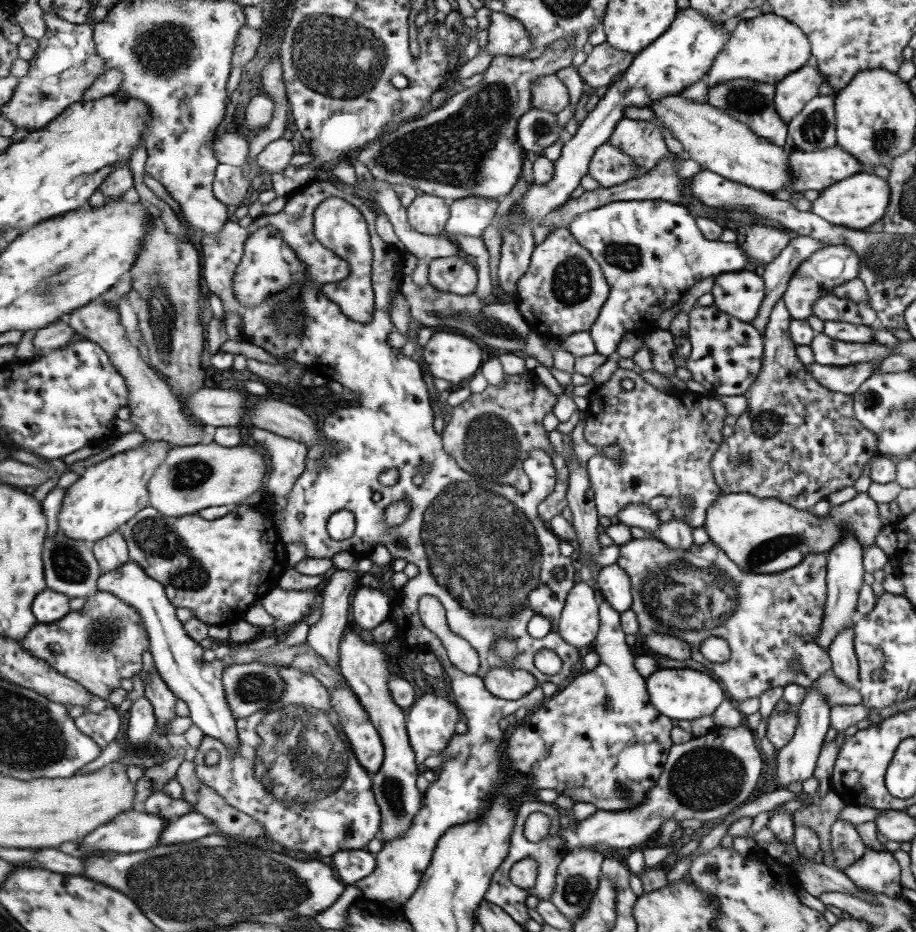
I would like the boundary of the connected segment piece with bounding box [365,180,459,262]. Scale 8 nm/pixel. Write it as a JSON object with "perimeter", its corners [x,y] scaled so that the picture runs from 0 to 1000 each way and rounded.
{"perimeter":[[[412,193],[407,197],[409,197],[409,204],[403,206],[403,202],[401,202],[398,208],[416,221],[420,232],[427,234],[427,238],[431,240],[431,249],[444,264],[444,270],[449,270],[455,279],[468,279],[468,281],[475,277],[490,277],[490,275],[501,273],[501,264],[497,258],[492,258],[492,253],[486,253],[486,251],[466,253],[466,251],[455,249],[449,242],[447,223],[440,221],[429,197],[412,195]]]}

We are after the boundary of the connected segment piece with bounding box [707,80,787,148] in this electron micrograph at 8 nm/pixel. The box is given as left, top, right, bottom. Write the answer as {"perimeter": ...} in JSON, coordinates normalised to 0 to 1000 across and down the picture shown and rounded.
{"perimeter":[[[796,86],[791,90],[781,90],[781,92],[772,94],[772,112],[794,120],[798,127],[816,133],[826,146],[855,159],[857,148],[859,148],[859,135],[846,120],[844,103],[846,103],[844,90],[829,90],[822,86]]]}

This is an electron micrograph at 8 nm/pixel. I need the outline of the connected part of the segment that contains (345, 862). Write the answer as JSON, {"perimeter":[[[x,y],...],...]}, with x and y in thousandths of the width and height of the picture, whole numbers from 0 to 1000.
{"perimeter":[[[374,912],[359,921],[359,925],[374,940],[374,946],[379,944],[383,951],[412,933],[412,921],[401,912]]]}

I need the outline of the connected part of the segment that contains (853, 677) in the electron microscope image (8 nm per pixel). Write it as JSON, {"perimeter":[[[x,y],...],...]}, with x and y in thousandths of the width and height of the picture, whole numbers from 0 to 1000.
{"perimeter":[[[927,670],[914,685],[907,689],[903,702],[907,708],[907,723],[912,723],[920,734],[927,738],[938,738],[938,710],[931,697],[931,685],[933,685],[933,674]]]}

